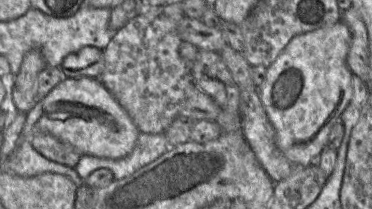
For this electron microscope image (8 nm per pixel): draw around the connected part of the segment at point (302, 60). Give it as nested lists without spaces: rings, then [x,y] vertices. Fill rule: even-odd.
[[[338,21],[311,32],[294,36],[267,68],[259,96],[267,117],[275,131],[275,142],[279,151],[296,167],[315,164],[327,144],[332,126],[348,105],[352,94],[352,72],[347,65],[347,55],[352,34],[346,23]]]

